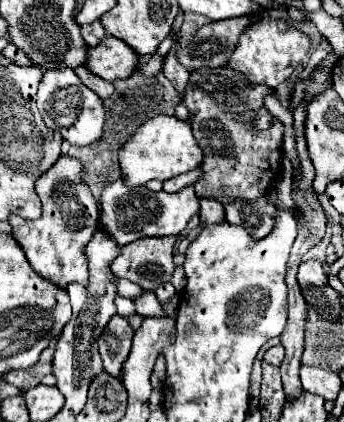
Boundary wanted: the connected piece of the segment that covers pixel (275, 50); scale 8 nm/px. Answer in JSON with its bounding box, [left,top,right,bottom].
[229,20,309,88]

